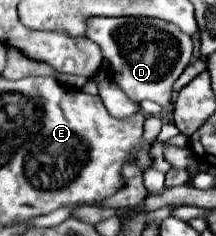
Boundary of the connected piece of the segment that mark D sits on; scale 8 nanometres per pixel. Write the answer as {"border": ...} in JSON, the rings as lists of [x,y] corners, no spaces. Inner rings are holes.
{"border":[[[107,18],[87,20],[87,38],[101,46],[103,56],[111,62],[113,80],[133,102],[153,100],[161,106],[171,102],[173,84],[191,62],[193,42],[175,24],[157,18]]]}

